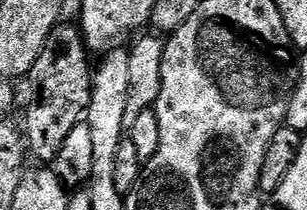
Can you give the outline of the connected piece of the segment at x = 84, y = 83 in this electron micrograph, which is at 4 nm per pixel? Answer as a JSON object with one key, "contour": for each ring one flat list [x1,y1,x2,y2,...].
{"contour":[[60,23,48,35,40,59,31,67,28,74,30,81,30,102,26,105,26,125,24,124,24,141,28,153,38,163,52,163,60,155,60,146,72,127,76,127,85,118,86,108,90,106,92,88,92,61,88,56,86,41,77,24]]}

